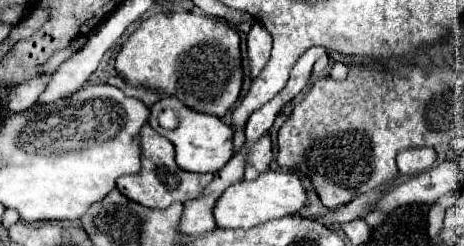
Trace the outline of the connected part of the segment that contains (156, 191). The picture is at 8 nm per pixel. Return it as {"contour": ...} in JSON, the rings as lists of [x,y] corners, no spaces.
{"contour":[[[149,124],[141,128],[141,172],[121,176],[117,180],[117,190],[129,200],[139,202],[149,208],[167,208],[171,202],[187,202],[201,194],[201,190],[213,180],[213,174],[191,174],[179,170],[175,164],[173,144],[157,134]]]}

